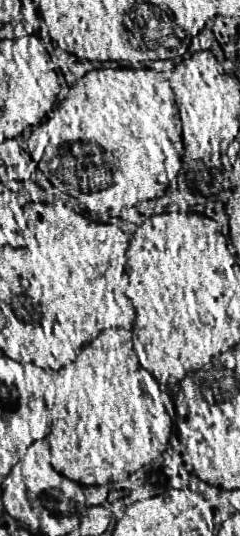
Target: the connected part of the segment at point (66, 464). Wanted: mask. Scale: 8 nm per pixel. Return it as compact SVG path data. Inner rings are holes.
M118 327L104 329L82 349L74 363L54 371L46 389L44 401L50 417L50 435L46 441L50 443L54 471L80 485L106 485L128 479L138 467L156 459L168 447L172 419L166 411L166 399L170 399L168 393L160 389L152 373L140 367L132 347L132 331Z

